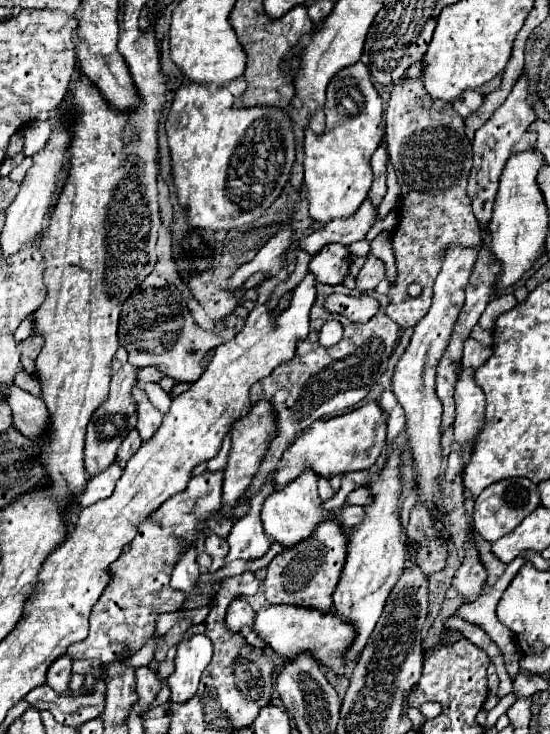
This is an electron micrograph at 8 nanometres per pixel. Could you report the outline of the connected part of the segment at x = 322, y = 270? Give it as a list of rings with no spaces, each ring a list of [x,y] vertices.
[[[327,245],[317,257],[311,259],[309,271],[319,283],[343,285],[345,277],[349,275],[349,265],[351,253],[345,245]]]

